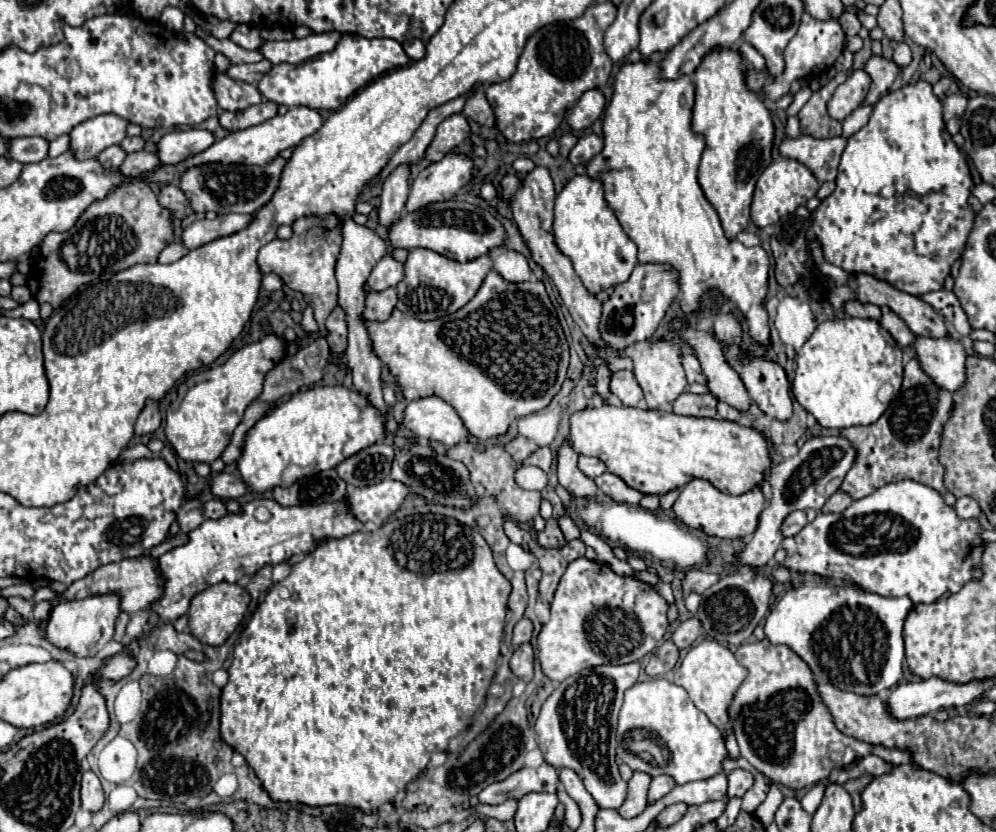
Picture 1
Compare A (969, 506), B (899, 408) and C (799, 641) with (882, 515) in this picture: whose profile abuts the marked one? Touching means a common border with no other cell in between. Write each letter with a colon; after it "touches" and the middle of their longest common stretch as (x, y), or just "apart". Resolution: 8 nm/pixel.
A: touches (963, 518)
B: touches (900, 481)
C: touches (881, 595)

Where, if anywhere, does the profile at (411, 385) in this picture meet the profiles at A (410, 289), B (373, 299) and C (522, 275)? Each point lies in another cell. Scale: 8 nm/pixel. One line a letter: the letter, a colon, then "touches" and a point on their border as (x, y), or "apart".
A: touches (448, 313)
B: touches (382, 321)
C: touches (509, 281)

